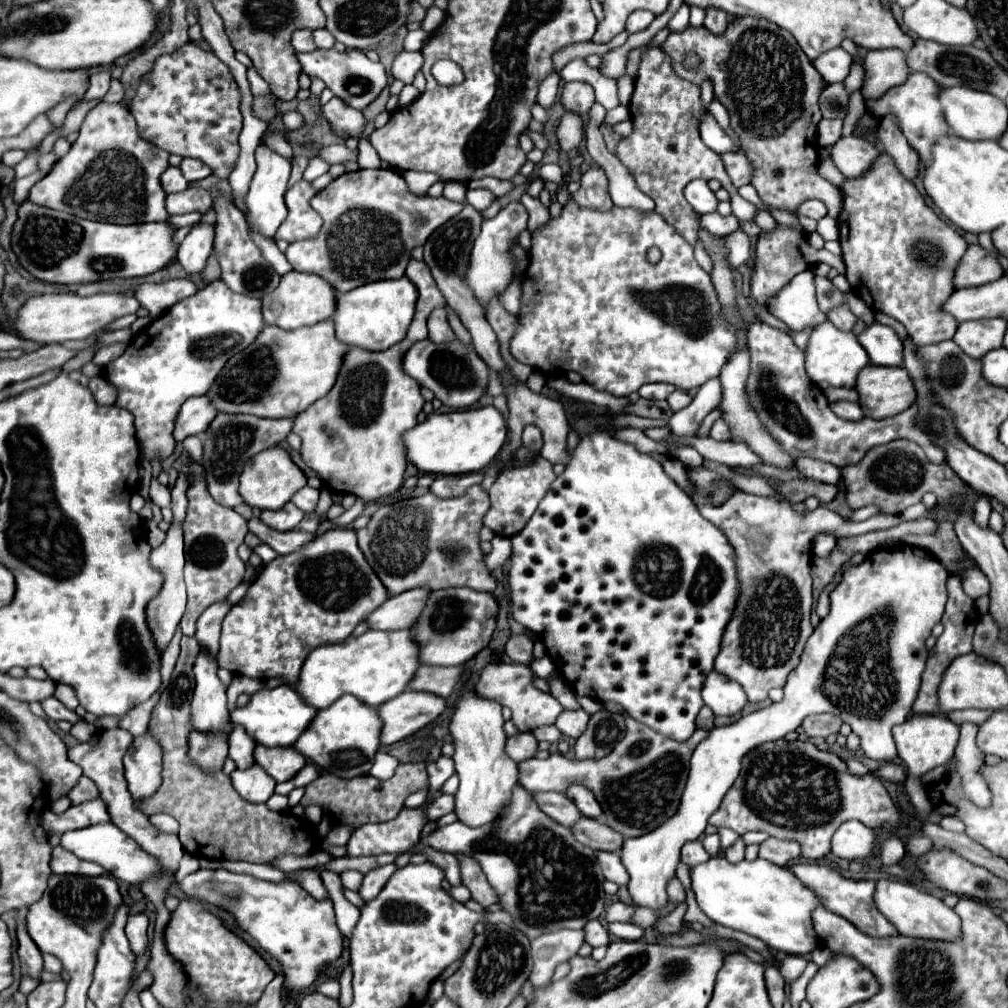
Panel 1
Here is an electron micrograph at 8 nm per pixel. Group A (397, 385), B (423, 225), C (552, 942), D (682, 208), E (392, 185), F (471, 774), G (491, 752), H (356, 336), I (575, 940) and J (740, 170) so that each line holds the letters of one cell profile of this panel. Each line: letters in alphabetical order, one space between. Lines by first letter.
A
B E
C I
D
F G
H
J

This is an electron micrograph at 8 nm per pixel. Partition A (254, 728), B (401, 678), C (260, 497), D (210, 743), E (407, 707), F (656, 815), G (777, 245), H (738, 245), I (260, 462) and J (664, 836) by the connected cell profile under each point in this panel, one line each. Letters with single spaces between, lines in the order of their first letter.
A
B
C I
D
E
F
G
H
J

